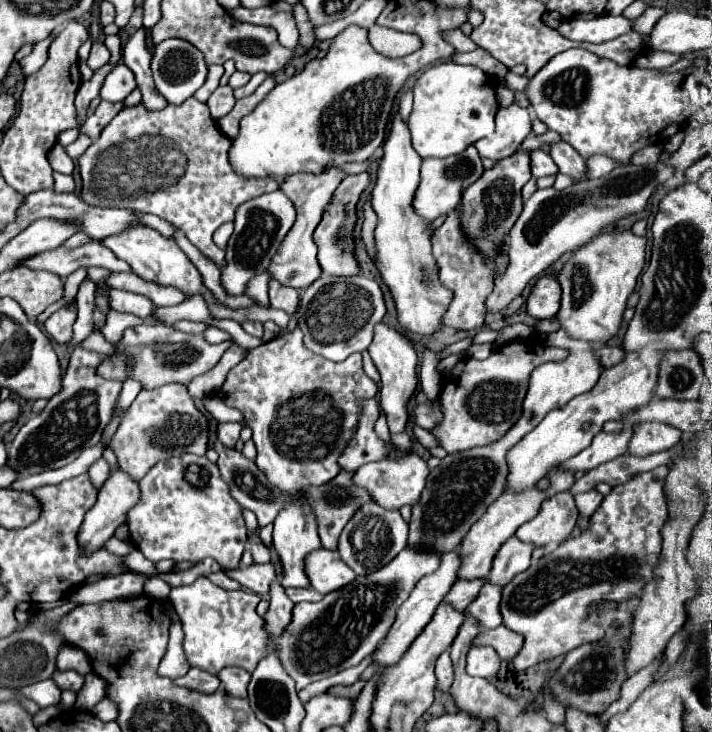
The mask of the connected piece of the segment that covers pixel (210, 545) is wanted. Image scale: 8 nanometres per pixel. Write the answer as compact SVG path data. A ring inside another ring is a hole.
M182 455L182 457L170 457L166 461L158 461L146 477L142 477L140 483L142 489L142 501L134 505L128 511L128 529L130 539L136 541L134 545L144 551L144 557L158 563L162 559L174 559L174 561L192 561L200 563L206 557L216 559L224 569L236 569L240 565L248 535L244 525L242 507L234 497L230 497L230 487L222 481L218 465L210 463L206 457L198 455Z

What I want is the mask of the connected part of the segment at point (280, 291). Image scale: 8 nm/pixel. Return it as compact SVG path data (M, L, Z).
M278 281L268 283L268 295L270 295L270 305L274 309L282 309L288 315L294 315L298 311L298 291L280 285Z

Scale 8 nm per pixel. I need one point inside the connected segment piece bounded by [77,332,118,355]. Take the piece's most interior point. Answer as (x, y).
(96, 342)

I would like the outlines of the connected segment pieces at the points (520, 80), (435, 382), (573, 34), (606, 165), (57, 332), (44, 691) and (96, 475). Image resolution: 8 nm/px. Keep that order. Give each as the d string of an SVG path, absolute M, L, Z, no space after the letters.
M508 73L508 75L506 75L506 83L508 83L508 87L510 87L512 91L518 91L518 93L524 93L524 91L526 91L526 85L528 85L526 77L514 75L514 73Z
M424 351L424 359L422 359L422 367L420 367L420 387L432 401L436 401L440 397L440 377L436 373L438 361L440 361L438 353Z
M604 15L596 19L572 19L572 21L562 21L560 27L556 29L562 33L562 37L572 39L572 41L588 41L588 43L604 43L610 39L616 39L618 35L630 33L634 21L626 19L624 15Z
M594 155L586 161L586 177L596 179L608 175L616 165L605 155Z
M58 309L56 313L52 313L46 323L44 329L46 333L56 341L56 343L68 343L72 339L72 325L76 321L76 313L74 309Z
M46 679L34 685L26 685L26 689L20 689L20 693L32 701L36 701L40 707L48 705L58 705L60 703L60 689L54 683L54 679Z
M100 457L96 463L92 463L90 465L90 469L88 469L88 475L90 475L90 479L92 479L92 483L96 485L96 487L102 487L102 483L106 481L106 477L108 477L108 473L110 473L110 465L104 461L104 457Z

